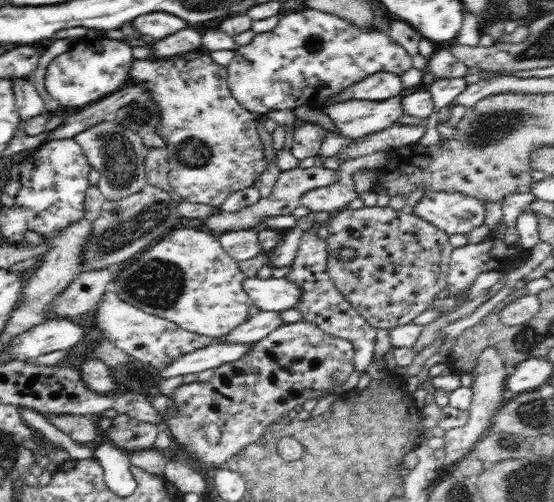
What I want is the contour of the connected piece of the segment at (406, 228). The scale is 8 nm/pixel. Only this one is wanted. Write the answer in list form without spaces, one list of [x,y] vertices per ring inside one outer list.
[[[363,206],[360,209],[341,209],[328,222],[330,234],[327,237],[327,271],[330,278],[347,301],[376,330],[409,324],[411,319],[429,308],[437,293],[446,289],[454,247],[449,243],[447,233],[424,219],[404,209],[397,211],[389,206]]]

